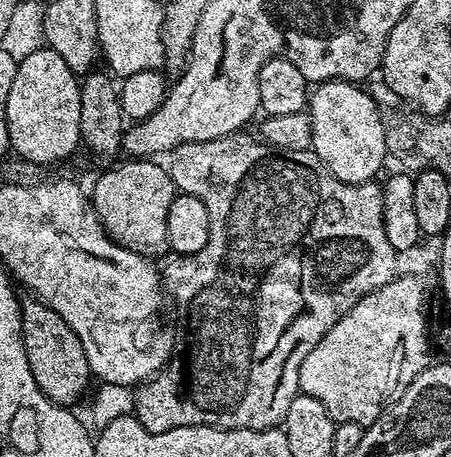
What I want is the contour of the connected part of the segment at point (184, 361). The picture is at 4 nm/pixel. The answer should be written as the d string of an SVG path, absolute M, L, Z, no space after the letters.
M240 131L212 141L185 141L171 150L171 162L166 162L165 168L173 179L176 190L199 197L201 203L205 203L205 211L209 211L211 216L211 226L209 243L205 243L201 251L172 256L172 261L161 269L162 288L170 300L171 297L175 300L179 330L174 330L175 347L166 365L148 381L142 382L133 393L133 415L139 420L141 427L145 427L145 431L150 433L164 433L190 425L215 425L218 429L276 428L285 419L289 403L293 403L295 396L301 392L299 372L309 351L313 351L313 347L321 343L329 327L333 327L333 323L346 315L362 297L388 285L397 275L397 254L393 243L389 243L389 238L385 235L382 184L366 181L350 185L328 171L325 163L321 163L321 159L311 149L283 151L274 149L266 141L255 137L250 137L247 131Z

